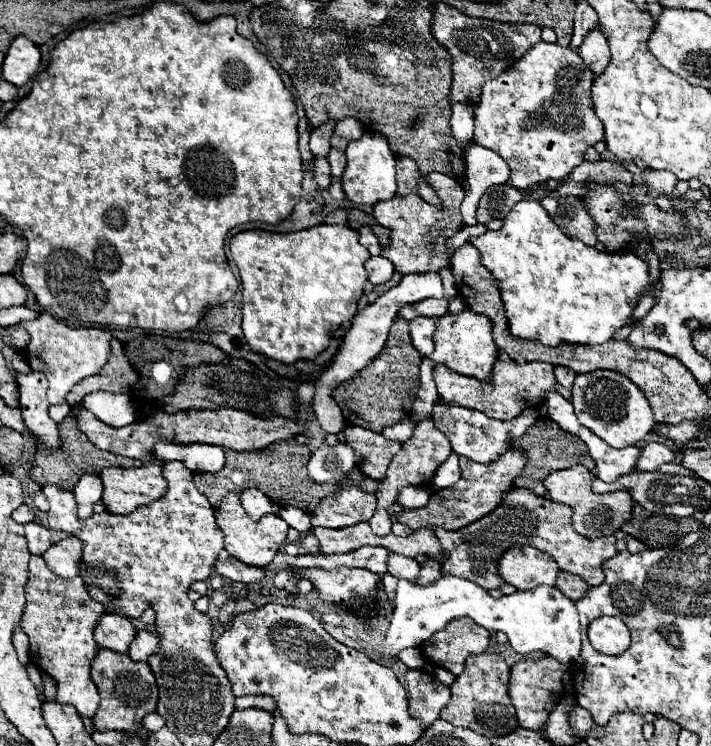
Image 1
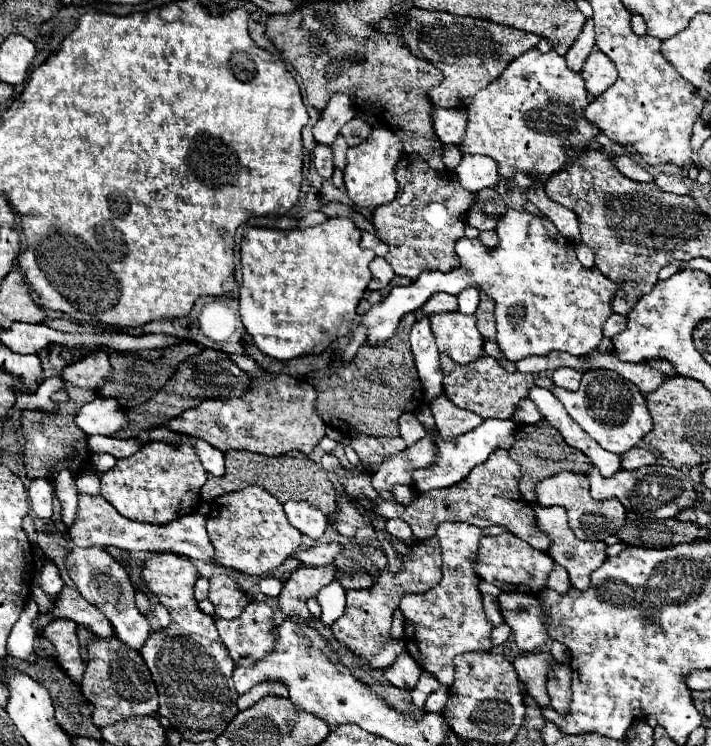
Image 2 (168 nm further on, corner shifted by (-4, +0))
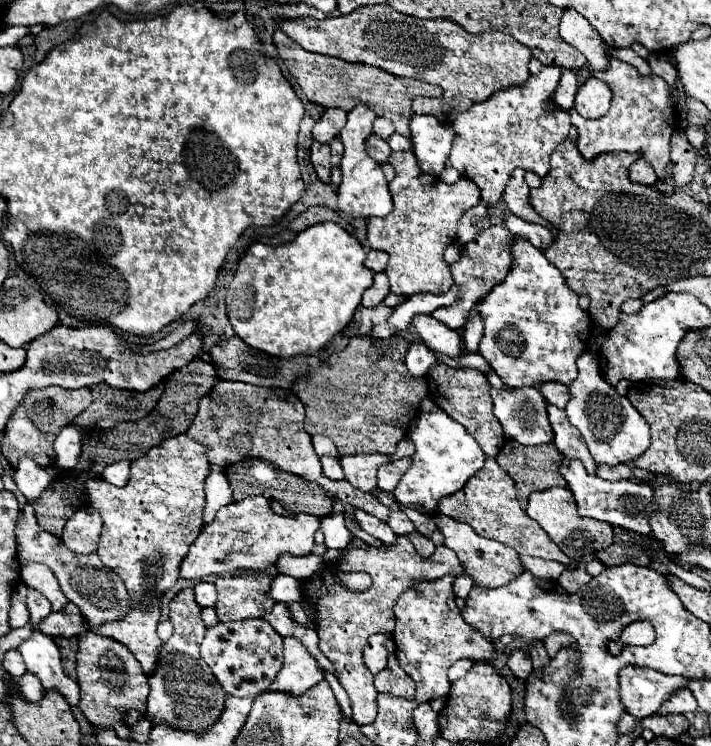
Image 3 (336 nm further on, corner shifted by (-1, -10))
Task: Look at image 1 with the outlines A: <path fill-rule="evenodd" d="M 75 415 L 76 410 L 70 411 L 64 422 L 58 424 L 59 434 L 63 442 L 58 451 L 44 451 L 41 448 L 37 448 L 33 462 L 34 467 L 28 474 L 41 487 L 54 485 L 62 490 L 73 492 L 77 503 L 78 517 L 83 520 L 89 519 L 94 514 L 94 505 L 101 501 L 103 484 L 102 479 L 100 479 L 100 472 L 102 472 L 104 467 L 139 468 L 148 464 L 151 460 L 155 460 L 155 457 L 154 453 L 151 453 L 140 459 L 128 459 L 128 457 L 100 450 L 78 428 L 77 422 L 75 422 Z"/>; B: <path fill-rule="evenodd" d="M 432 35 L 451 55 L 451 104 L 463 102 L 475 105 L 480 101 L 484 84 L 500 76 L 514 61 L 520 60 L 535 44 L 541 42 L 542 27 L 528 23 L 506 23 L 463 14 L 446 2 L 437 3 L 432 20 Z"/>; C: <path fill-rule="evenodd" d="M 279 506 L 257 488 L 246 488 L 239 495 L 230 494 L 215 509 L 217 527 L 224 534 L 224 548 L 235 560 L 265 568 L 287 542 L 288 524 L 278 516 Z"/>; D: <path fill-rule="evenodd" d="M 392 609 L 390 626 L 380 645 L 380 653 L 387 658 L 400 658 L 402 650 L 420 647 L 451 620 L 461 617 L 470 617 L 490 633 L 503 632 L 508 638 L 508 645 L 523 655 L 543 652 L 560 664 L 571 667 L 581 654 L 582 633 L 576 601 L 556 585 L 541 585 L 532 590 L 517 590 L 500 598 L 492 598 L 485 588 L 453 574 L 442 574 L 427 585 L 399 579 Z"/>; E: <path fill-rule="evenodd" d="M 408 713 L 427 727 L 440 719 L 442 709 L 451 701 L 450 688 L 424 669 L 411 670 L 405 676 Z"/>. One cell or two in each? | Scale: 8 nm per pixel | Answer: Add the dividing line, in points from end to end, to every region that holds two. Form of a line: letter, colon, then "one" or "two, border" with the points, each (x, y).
A: two, border (99, 477), (95, 474), (85, 473), (76, 482), (72, 488), (73, 491)
B: one
C: two, border (239, 495), (239, 502), (243, 510), (252, 519), (256, 520), (266, 513), (277, 514)
D: one
E: one

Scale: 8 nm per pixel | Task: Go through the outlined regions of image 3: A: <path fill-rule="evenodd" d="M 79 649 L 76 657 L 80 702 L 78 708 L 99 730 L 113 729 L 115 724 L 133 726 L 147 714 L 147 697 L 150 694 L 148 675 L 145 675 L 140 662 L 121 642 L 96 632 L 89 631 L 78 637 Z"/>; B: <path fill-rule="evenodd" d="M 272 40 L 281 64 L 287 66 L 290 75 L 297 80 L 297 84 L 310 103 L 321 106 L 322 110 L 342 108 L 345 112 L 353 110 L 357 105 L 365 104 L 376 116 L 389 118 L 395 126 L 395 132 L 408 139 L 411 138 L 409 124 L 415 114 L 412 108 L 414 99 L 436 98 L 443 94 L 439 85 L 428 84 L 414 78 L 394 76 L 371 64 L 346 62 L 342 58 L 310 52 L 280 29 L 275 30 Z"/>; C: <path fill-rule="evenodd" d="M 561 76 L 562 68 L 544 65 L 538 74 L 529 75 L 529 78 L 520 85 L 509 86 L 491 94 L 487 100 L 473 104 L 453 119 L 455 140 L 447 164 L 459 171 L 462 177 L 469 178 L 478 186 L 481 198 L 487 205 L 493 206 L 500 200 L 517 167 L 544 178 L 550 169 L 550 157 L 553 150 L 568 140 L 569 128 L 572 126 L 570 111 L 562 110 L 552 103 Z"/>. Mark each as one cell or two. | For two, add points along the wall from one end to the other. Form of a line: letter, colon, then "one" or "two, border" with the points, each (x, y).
A: one
B: one
C: one

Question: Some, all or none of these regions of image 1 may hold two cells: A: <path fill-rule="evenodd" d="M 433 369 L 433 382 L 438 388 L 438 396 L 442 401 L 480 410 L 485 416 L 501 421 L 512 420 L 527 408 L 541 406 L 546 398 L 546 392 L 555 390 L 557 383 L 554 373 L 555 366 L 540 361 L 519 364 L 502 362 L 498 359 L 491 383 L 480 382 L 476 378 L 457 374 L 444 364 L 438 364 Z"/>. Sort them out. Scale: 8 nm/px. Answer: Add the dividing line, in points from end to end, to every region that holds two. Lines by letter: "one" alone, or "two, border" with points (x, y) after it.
A: one

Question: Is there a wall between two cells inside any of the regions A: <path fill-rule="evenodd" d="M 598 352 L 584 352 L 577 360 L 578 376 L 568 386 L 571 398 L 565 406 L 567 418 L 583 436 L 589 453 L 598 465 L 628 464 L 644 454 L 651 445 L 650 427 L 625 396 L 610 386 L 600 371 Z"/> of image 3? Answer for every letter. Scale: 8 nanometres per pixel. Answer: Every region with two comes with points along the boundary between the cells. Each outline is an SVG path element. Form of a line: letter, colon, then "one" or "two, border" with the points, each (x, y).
A: one

